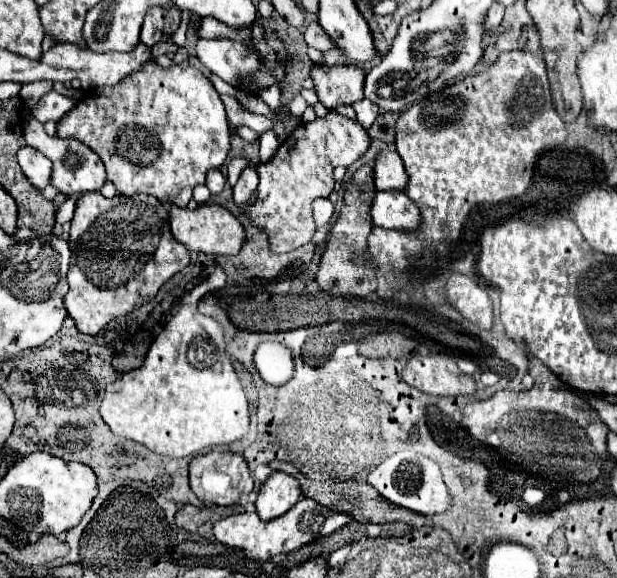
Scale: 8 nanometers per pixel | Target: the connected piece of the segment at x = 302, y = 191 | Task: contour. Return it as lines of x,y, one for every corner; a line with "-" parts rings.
327,112
325,118
299,124
285,138
275,156
257,168
257,198
245,208
245,216
253,226
267,234
271,252
283,254
311,242
315,234
313,200
329,198
335,186
333,170
337,166
351,166
367,152
369,144
371,138
357,120

